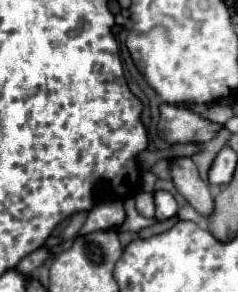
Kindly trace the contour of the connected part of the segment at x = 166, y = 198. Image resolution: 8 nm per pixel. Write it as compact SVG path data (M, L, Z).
M167 191L155 193L155 219L157 221L167 221L167 219L175 217L177 211L179 211L179 207L171 193L167 193Z

